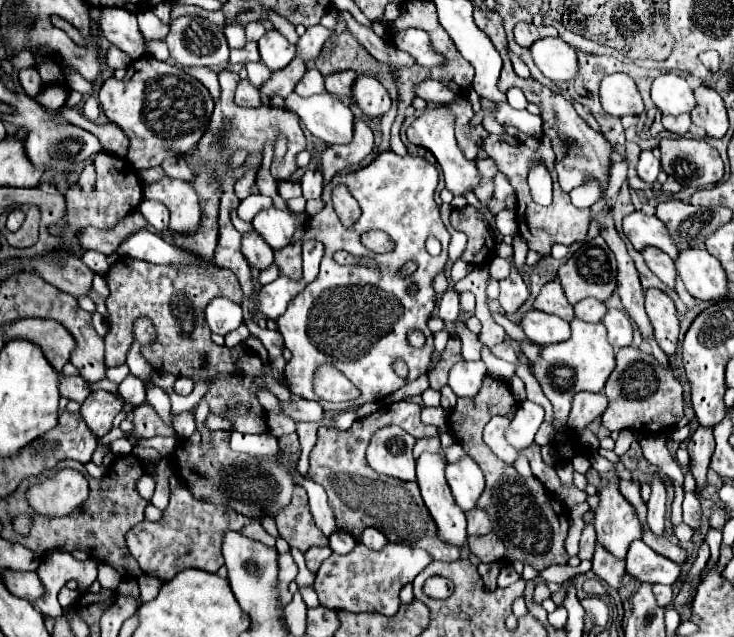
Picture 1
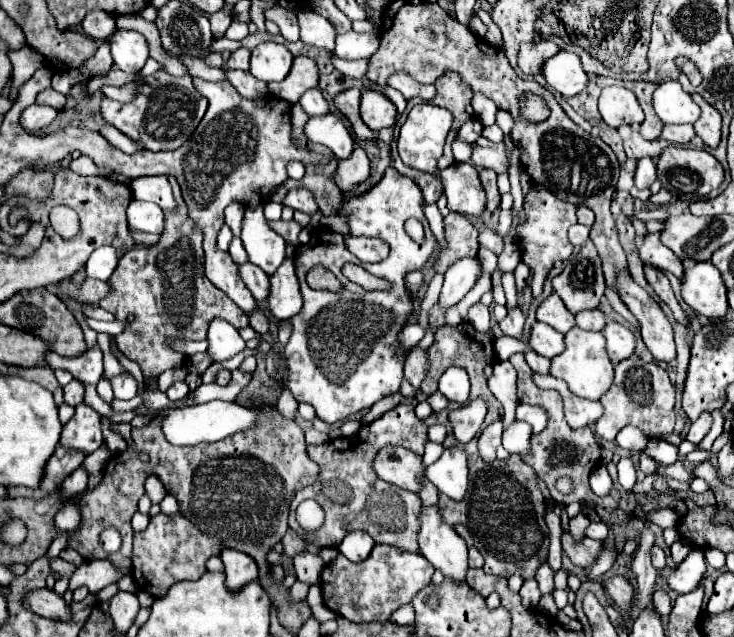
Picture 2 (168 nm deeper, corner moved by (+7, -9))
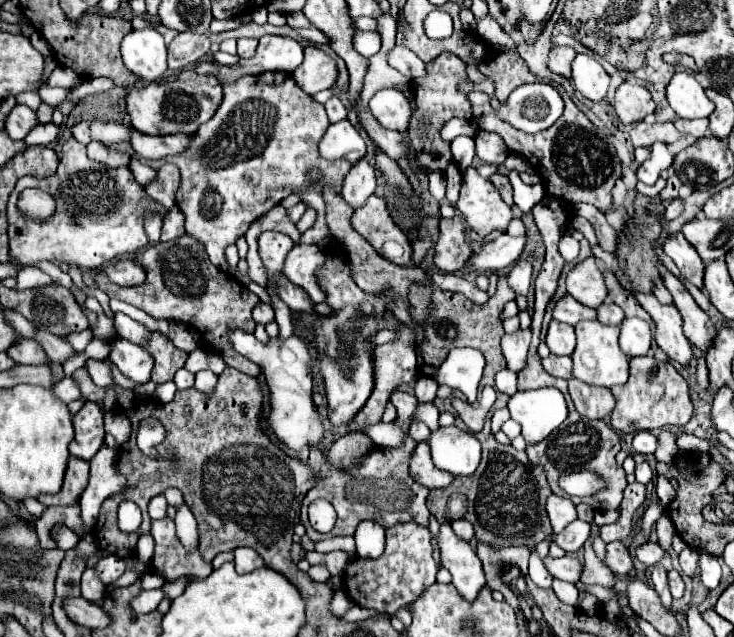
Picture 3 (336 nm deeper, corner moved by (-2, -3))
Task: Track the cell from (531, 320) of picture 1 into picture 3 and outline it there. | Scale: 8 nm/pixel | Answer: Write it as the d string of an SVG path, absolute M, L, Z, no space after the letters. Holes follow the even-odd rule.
M551 320L545 342L553 354L571 356L575 350L575 330L569 324L561 324L557 320Z

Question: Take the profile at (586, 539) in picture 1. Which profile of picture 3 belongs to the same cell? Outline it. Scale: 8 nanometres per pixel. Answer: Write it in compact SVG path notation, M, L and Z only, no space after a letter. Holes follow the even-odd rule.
M623 542L607 544L605 562L611 568L611 572L617 572L619 576L629 576L633 572L633 560L631 560L629 548Z

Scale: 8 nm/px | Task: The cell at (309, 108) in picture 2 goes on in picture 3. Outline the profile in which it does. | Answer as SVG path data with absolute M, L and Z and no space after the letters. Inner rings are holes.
M333 96L331 100L325 102L325 110L327 110L327 116L329 116L329 120L331 120L333 124L347 118L347 110L345 110L345 106L341 104L341 100L339 100L337 96Z

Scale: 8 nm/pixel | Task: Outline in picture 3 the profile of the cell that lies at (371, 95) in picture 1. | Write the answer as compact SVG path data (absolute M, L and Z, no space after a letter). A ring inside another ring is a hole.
M379 90L369 100L369 110L377 118L377 122L389 130L405 132L411 118L409 100L399 90Z

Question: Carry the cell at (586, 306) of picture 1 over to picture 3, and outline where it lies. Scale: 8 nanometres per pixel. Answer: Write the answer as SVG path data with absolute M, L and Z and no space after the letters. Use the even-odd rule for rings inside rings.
M603 302L599 308L597 308L597 318L601 324L609 324L609 326L619 326L623 320L625 320L625 312L613 304L613 302Z

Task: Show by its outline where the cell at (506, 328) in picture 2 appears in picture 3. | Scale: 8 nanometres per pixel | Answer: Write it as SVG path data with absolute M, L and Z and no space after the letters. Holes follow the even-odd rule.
M515 332L515 334L505 334L501 340L503 356L507 360L507 370L511 372L521 372L527 362L527 350L531 342L531 332Z

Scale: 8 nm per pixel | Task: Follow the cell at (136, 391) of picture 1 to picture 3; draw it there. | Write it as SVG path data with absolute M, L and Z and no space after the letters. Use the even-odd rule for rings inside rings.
M117 338L111 342L111 354L109 360L131 380L145 384L151 378L151 370L153 370L153 358L151 354L141 348L135 346L123 338Z

